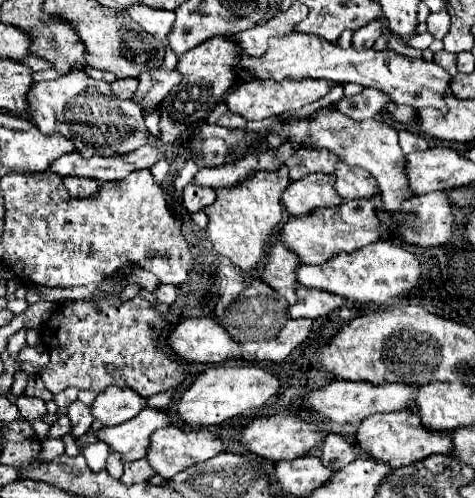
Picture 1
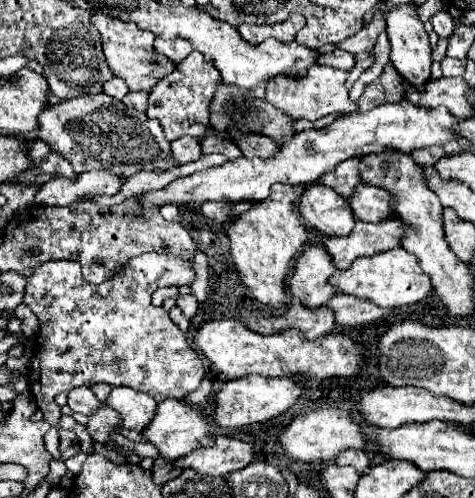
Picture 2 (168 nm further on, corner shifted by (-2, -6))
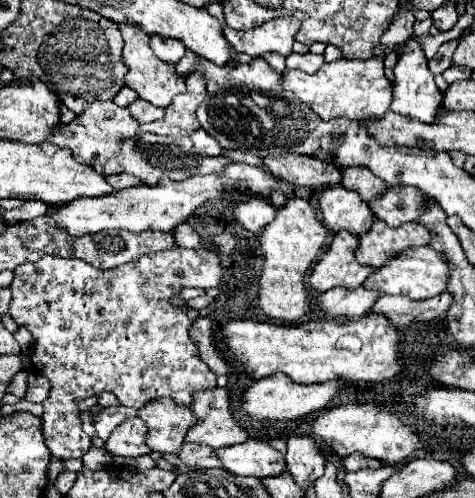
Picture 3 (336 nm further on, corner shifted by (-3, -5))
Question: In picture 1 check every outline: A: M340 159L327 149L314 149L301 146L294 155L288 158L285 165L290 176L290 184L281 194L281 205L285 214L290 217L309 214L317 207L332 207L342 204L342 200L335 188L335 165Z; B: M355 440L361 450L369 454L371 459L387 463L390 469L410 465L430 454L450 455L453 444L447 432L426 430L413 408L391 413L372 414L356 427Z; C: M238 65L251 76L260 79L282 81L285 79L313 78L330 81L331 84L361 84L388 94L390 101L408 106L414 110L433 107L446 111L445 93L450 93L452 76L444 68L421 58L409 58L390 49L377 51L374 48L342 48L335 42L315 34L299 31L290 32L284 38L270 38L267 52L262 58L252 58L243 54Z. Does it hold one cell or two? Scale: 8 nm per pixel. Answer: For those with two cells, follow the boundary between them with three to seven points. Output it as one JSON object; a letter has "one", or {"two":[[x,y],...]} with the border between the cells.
{"A":{"two":[[333,174],[314,172],[290,181]]},"B":"one","C":"one"}

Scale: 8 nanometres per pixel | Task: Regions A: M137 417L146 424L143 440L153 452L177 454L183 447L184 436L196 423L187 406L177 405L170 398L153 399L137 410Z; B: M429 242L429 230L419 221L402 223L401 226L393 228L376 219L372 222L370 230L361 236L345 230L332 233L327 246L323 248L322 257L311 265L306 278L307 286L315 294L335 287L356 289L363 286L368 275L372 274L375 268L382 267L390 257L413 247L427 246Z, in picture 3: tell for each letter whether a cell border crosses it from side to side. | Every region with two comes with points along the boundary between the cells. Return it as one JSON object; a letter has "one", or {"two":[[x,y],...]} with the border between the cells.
{"A":"one","B":{"two":[[359,236],[353,250],[353,256],[362,264],[375,267]]}}

